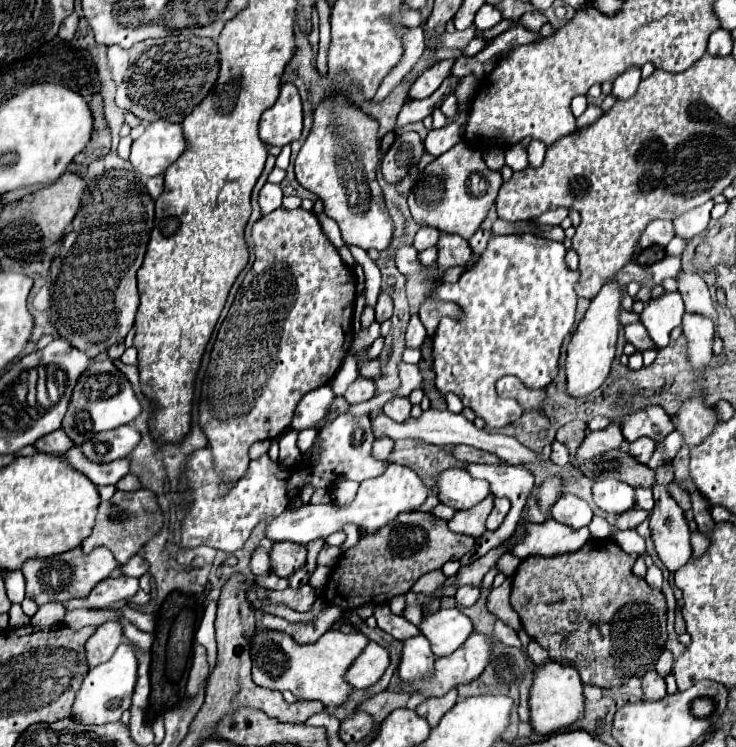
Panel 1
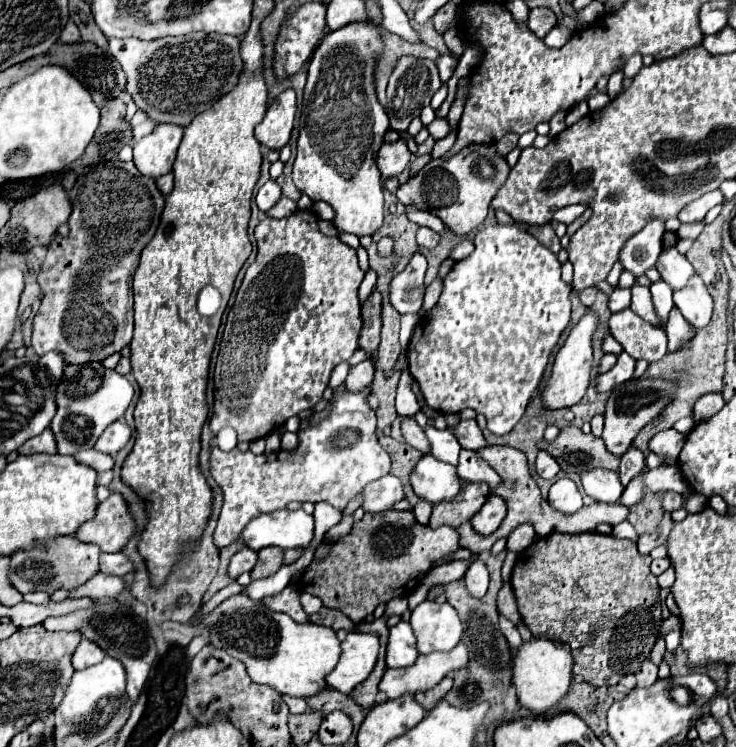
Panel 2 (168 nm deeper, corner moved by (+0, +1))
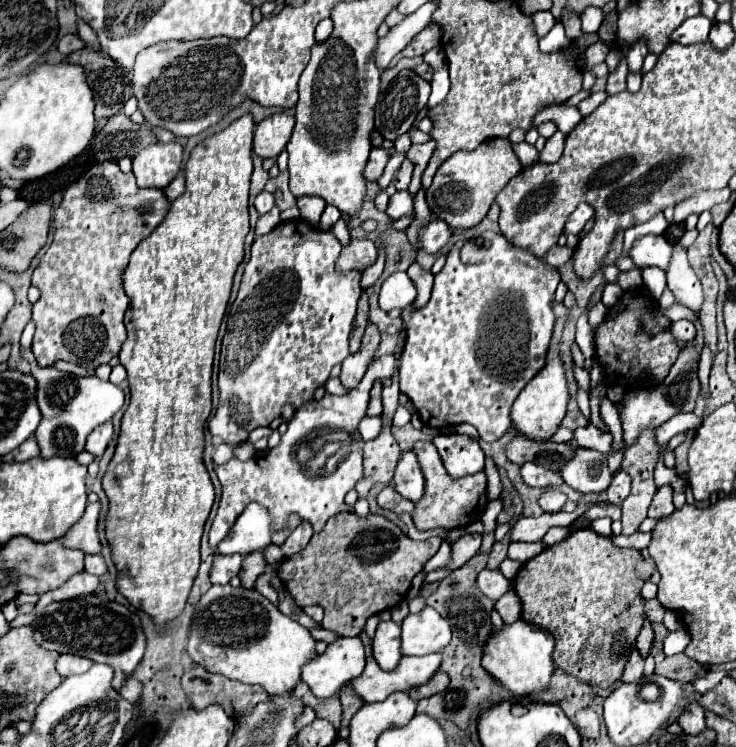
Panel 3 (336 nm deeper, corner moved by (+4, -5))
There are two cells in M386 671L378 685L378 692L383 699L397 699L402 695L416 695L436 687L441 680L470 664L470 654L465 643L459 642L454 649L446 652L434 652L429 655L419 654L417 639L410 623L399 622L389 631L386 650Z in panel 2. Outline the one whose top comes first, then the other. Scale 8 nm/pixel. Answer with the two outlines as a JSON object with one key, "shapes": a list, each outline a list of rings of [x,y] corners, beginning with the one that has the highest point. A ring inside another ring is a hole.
{"shapes":[[[[399,622],[389,631],[386,650],[386,668],[411,668],[420,657],[417,639],[410,623]]],[[[459,642],[454,649],[434,652],[418,657],[411,668],[386,668],[378,685],[383,699],[397,699],[402,695],[416,695],[436,687],[441,680],[470,664],[470,654],[465,643]]]]}

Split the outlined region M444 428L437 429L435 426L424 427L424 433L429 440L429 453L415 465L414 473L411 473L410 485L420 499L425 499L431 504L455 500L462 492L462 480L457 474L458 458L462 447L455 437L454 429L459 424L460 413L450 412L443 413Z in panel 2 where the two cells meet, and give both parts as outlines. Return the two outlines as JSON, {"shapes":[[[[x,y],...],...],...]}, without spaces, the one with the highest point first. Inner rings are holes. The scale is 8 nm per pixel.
{"shapes":[[[[443,413],[444,428],[437,429],[435,426],[424,427],[424,433],[429,440],[429,455],[436,457],[439,461],[444,461],[453,465],[458,465],[458,458],[462,447],[455,437],[454,429],[459,424],[460,413]]],[[[424,454],[411,473],[410,485],[420,499],[431,504],[455,500],[462,492],[457,466]]]]}

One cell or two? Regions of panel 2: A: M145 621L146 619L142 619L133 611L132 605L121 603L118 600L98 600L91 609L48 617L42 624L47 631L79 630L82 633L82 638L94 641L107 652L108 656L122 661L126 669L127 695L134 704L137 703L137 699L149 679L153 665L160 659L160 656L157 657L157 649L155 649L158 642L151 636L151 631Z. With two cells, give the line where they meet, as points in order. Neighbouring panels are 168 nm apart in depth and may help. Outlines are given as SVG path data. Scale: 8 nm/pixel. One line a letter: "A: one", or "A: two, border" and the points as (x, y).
A: one

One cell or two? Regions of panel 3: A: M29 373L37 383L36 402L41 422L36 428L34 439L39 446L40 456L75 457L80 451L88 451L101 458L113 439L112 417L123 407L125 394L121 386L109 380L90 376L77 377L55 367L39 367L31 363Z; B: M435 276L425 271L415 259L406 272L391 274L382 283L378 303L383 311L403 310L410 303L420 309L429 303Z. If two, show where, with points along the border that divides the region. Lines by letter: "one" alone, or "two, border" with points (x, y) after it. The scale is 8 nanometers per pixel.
A: two, border (111, 420), (109, 419), (99, 424), (86, 437), (84, 449)
B: two, border (406, 272), (416, 290), (413, 302)

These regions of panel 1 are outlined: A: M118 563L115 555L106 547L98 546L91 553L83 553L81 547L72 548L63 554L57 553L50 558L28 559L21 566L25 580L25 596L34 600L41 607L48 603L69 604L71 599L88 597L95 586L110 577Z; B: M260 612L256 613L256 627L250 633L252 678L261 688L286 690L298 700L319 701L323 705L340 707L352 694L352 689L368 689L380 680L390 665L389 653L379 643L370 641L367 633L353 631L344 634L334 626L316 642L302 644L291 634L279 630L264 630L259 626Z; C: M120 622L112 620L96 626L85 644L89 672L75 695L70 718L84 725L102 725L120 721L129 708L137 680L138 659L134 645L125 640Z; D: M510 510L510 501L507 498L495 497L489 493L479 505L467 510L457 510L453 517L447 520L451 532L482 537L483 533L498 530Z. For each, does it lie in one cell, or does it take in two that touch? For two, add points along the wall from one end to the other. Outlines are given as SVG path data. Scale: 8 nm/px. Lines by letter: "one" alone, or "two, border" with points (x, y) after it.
A: one
B: two, border (370, 641), (346, 669), (345, 680), (352, 688)
C: two, border (124, 639), (109, 659), (90, 668)
D: two, border (495, 497), (485, 521), (487, 531)

